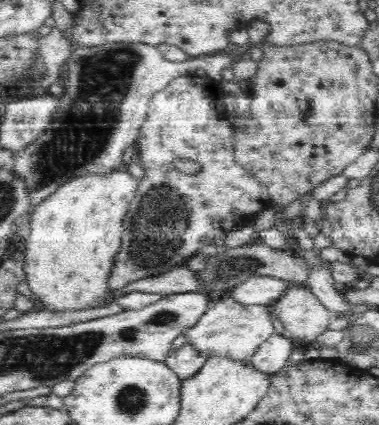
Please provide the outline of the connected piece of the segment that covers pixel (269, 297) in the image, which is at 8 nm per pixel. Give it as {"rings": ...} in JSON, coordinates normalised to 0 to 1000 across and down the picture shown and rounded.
{"rings":[[[702,647],[668,649],[633,678],[602,692],[639,713],[712,718],[739,701],[770,668],[749,656],[734,656]]]}

